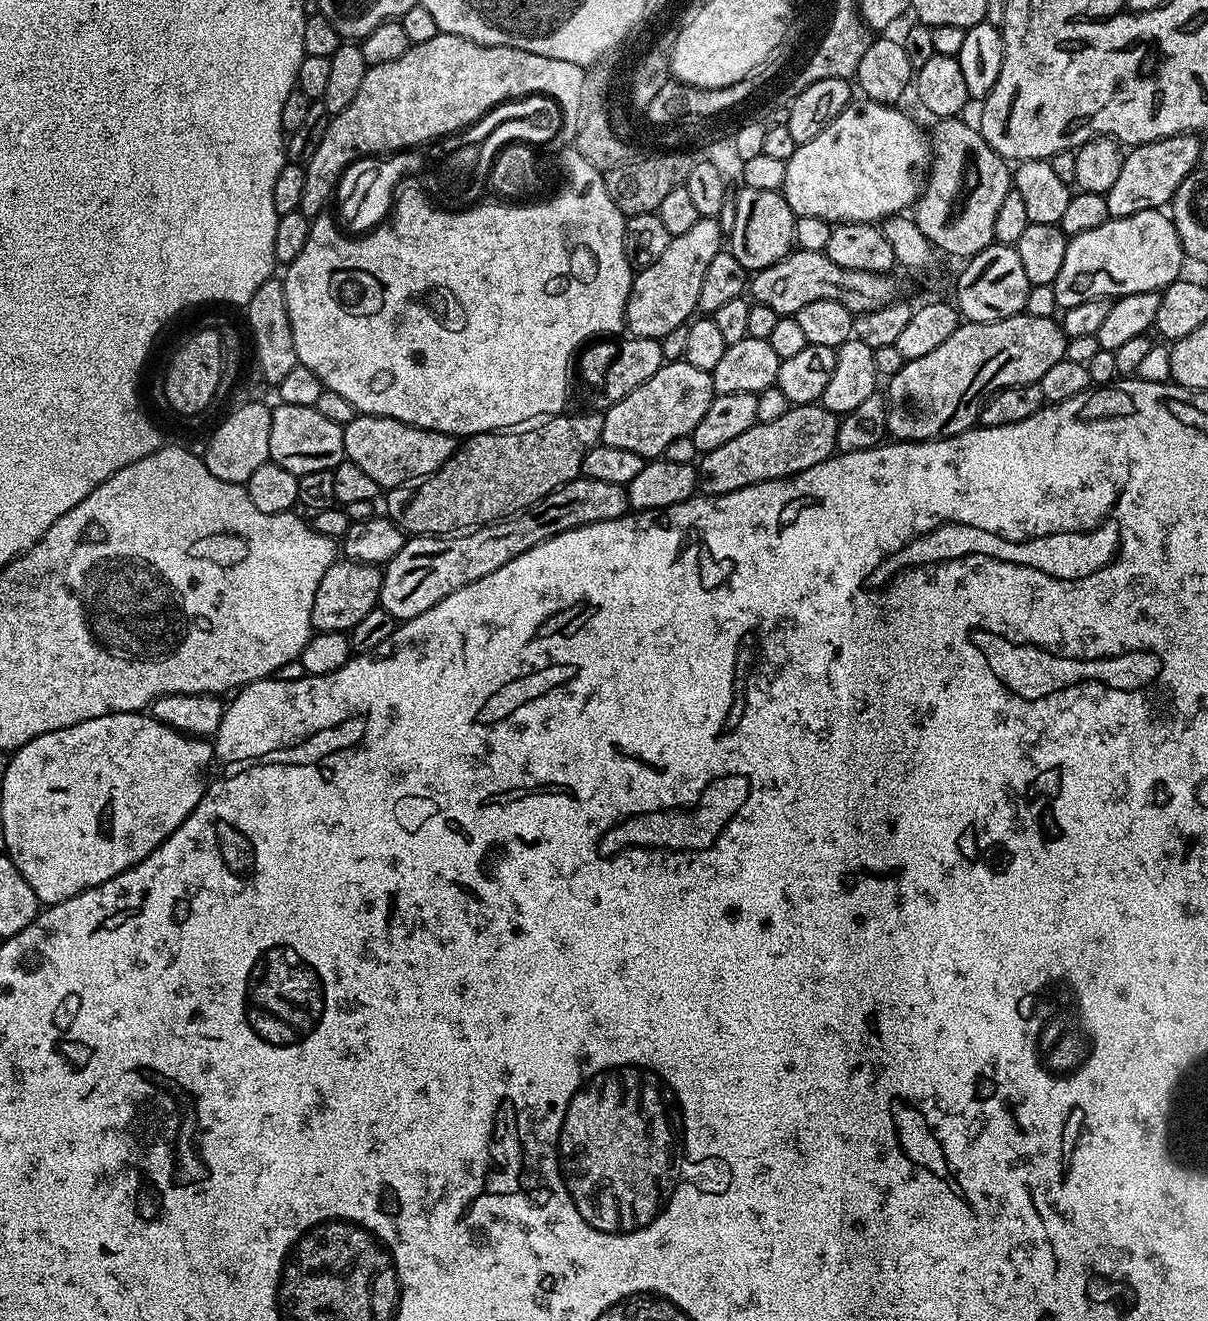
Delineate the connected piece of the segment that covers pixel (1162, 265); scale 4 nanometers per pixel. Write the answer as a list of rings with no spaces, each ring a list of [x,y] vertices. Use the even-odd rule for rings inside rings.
[[[1151,208],[1138,214],[1109,218],[1102,226],[1071,237],[1066,258],[1062,258],[1062,270],[1058,270],[1058,278],[1051,285],[1057,305],[1061,309],[1073,308],[1087,300],[1160,292],[1181,279],[1184,263],[1184,247],[1171,215]]]

